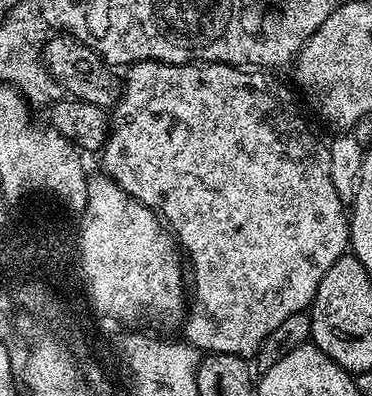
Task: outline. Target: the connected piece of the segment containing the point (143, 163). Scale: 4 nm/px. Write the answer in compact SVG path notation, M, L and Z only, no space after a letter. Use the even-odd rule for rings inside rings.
M136 62L125 71L122 96L112 108L112 129L105 146L100 151L101 169L108 177L116 184L120 184L124 192L128 192L136 200L145 202L147 206L157 211L168 226L170 221L169 229L177 245L184 251L189 269L190 266L194 269L192 297L189 299L188 313L184 318L184 323L186 322L184 338L191 346L198 347L202 352L257 355L272 328L277 328L283 320L288 320L288 316L303 313L309 307L316 296L320 280L324 280L324 272L328 272L328 268L336 264L341 254L347 253L350 244L348 210L347 207L342 207L345 206L344 199L332 185L329 145L325 141L322 143L314 135L313 128L298 111L298 102L294 99L295 91L293 89L290 91L280 79L273 78L270 74L273 73L263 73L258 68L226 66L222 62L204 62L188 66L173 66L163 62Z

